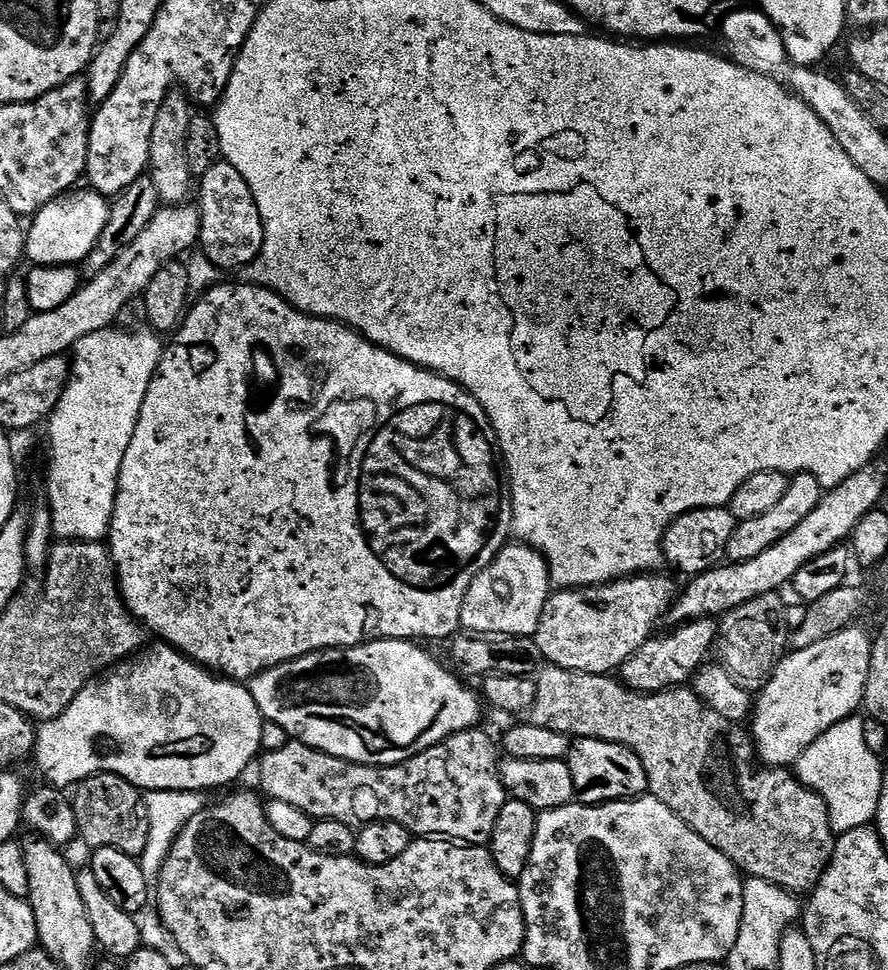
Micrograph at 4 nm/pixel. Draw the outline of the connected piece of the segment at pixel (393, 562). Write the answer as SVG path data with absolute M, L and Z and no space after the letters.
M217 283L207 289L200 301L193 303L187 309L182 323L175 329L171 337L172 345L163 349L157 363L156 372L150 378L150 386L146 390L146 398L142 402L142 410L138 414L138 422L134 426L134 434L130 438L130 446L122 458L120 477L116 480L116 501L112 511L112 524L108 528L106 547L110 553L112 567L118 581L120 598L124 607L141 621L149 633L152 632L163 643L183 652L188 659L201 668L221 677L237 682L251 681L252 677L260 675L267 668L285 664L291 660L302 658L311 652L325 652L328 648L352 648L369 640L444 640L457 635L462 614L462 598L466 598L466 590L470 590L470 582L486 566L494 562L494 558L509 543L512 532L512 494L508 486L506 469L502 463L496 435L492 429L488 415L482 406L465 388L447 380L446 377L430 372L427 368L419 368L377 344L371 344L358 332L352 331L347 324L338 324L334 320L321 320L319 316L309 316L292 307L279 292L249 284Z

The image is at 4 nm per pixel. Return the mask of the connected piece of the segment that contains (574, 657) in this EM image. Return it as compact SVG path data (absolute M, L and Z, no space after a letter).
M637 574L622 580L613 580L610 584L598 584L594 588L570 588L567 590L553 591L551 595L549 595L546 606L542 610L542 618L538 618L538 630L534 637L541 657L543 657L551 667L561 668L562 670L574 670L575 672L590 674L591 676L606 676L615 673L647 640L653 639L655 632L652 631L655 630L656 623L658 623L663 616L665 619L665 617L669 615L670 609L678 595L678 587L676 588L674 581L667 580L664 576L656 575L660 574Z

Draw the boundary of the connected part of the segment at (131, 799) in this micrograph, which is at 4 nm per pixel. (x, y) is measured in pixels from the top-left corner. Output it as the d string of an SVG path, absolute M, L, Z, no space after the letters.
M99 772L75 785L70 799L79 839L88 843L93 850L122 850L122 854L137 858L144 853L146 842L150 842L150 818L146 814L144 792L129 780L118 774Z

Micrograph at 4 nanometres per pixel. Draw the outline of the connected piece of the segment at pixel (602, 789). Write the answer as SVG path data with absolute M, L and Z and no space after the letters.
M605 740L571 741L566 757L570 766L570 778L574 778L576 800L581 804L610 804L613 800L626 800L648 792L646 770L638 762L638 754L621 744Z

